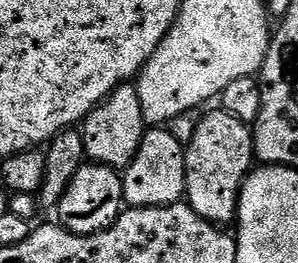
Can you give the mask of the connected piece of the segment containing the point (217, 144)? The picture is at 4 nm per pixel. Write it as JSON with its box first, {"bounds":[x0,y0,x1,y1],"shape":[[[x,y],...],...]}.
{"bounds":[184,110,254,226],"shape":[[[222,110],[208,112],[196,124],[184,150],[184,191],[186,203],[203,220],[217,226],[228,226],[235,221],[240,201],[240,187],[254,168],[254,132],[249,125],[238,122]]]}

